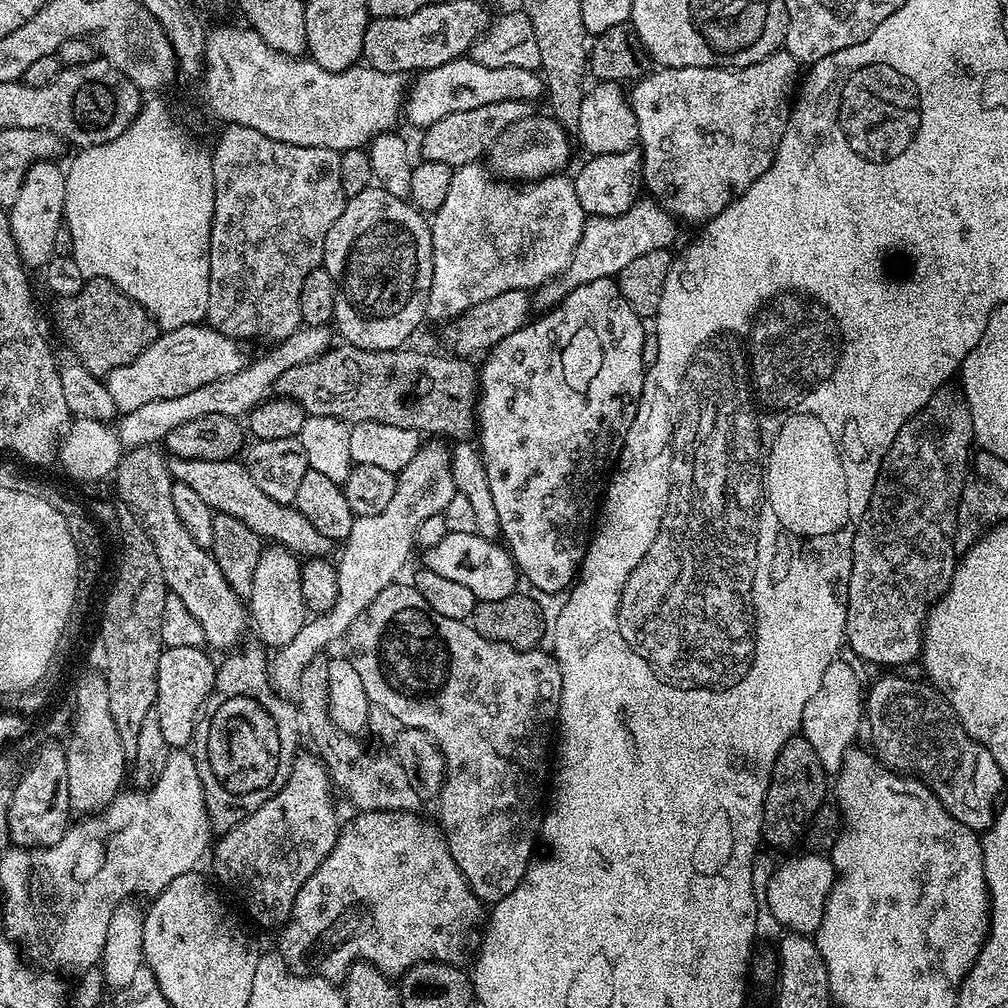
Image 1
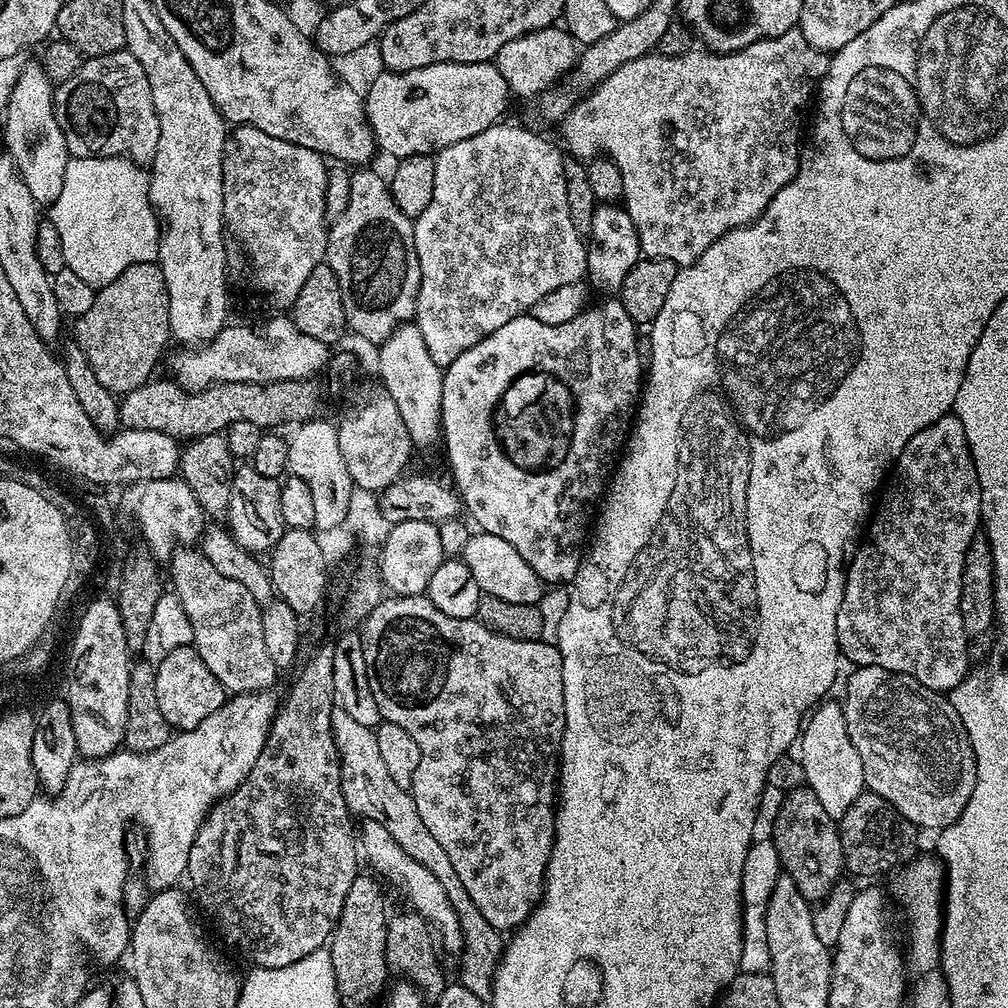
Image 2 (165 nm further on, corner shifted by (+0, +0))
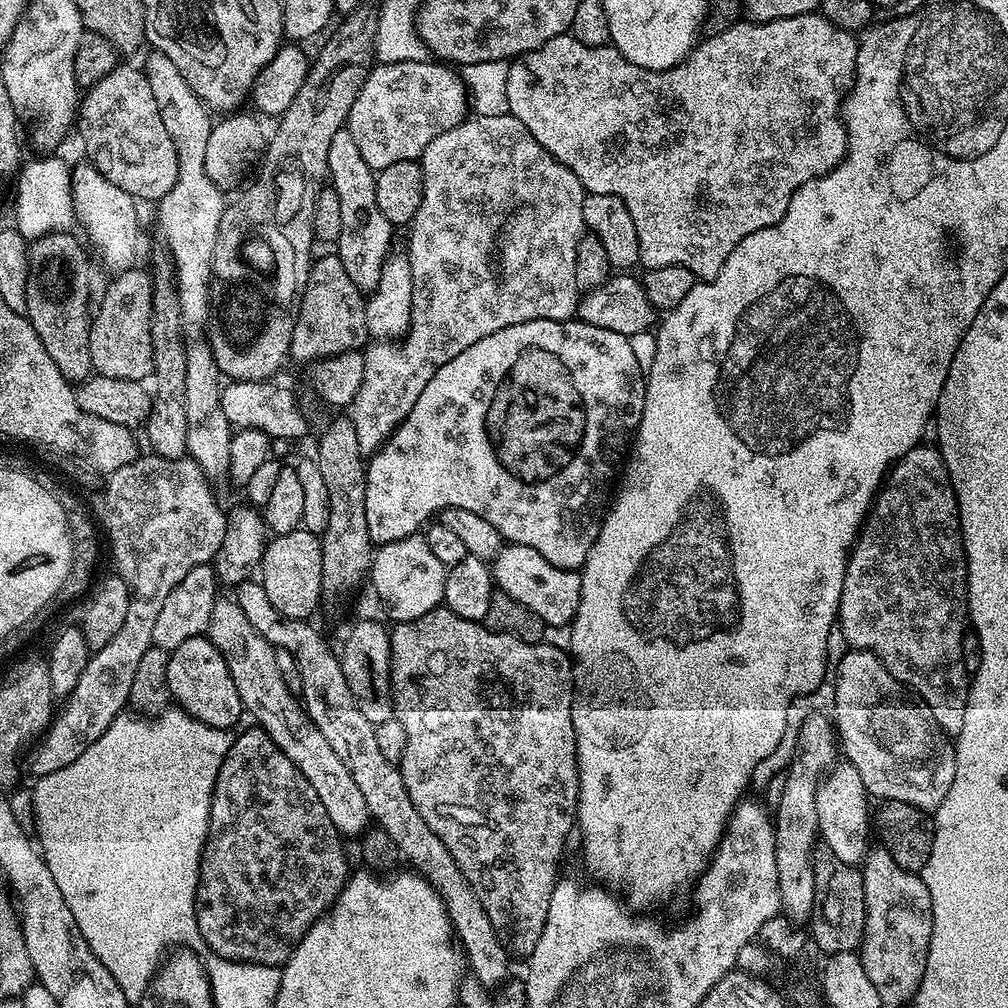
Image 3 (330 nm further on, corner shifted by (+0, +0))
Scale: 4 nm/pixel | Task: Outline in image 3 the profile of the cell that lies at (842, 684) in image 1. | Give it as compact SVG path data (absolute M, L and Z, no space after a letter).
M837 762L828 769L816 787L816 805L818 806L818 836L823 847L829 848L843 864L859 865L868 855L870 847L870 797L862 786L858 770L847 762Z

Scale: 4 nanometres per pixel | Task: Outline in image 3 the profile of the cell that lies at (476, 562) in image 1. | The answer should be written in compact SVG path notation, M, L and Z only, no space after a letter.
M505 543L491 561L492 578L499 591L510 594L510 598L518 598L522 606L530 606L538 618L542 618L547 626L559 628L571 625L578 610L578 602L582 598L582 582L580 572L571 568L555 568L538 550L530 550L530 546Z

